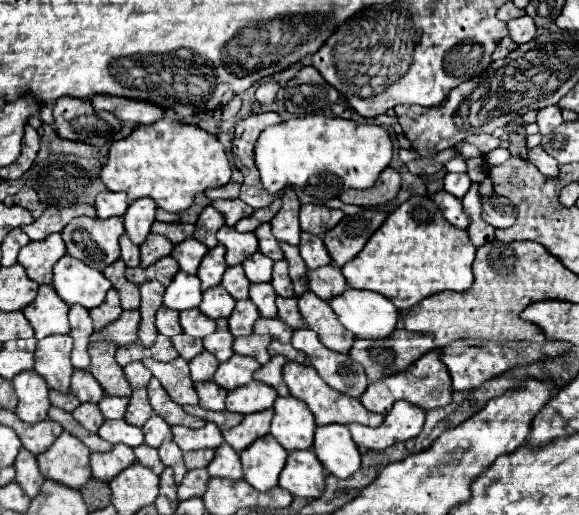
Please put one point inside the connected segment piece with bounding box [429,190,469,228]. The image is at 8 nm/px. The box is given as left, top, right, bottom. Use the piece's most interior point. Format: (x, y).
(450, 206)

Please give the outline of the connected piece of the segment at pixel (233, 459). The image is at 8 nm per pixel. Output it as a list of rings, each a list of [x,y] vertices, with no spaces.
[[[221,444],[215,450],[215,458],[207,466],[207,470],[209,470],[211,476],[219,476],[219,478],[229,478],[229,480],[243,478],[239,454],[231,446],[227,446],[227,444]]]

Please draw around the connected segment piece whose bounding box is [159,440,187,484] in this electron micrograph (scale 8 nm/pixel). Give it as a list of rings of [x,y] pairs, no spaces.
[[[163,442],[159,446],[159,458],[165,466],[171,466],[175,470],[175,482],[179,484],[187,472],[185,464],[183,464],[183,452],[179,450],[179,446],[175,442]]]

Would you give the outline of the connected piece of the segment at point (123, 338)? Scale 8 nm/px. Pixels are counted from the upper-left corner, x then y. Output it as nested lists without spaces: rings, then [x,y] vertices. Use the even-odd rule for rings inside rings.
[[[123,310],[123,314],[111,322],[105,330],[93,332],[91,342],[107,340],[115,342],[117,346],[127,346],[137,340],[137,326],[139,326],[139,310]]]

